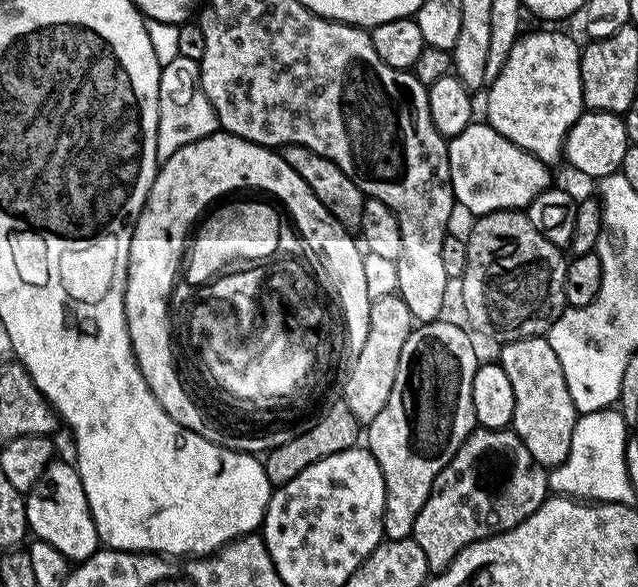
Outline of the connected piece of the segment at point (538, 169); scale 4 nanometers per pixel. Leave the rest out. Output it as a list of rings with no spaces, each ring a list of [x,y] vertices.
[[[473,120],[448,143],[448,167],[452,197],[472,216],[493,214],[499,210],[523,211],[541,192],[553,185],[549,167],[541,158],[518,148],[487,121]]]

